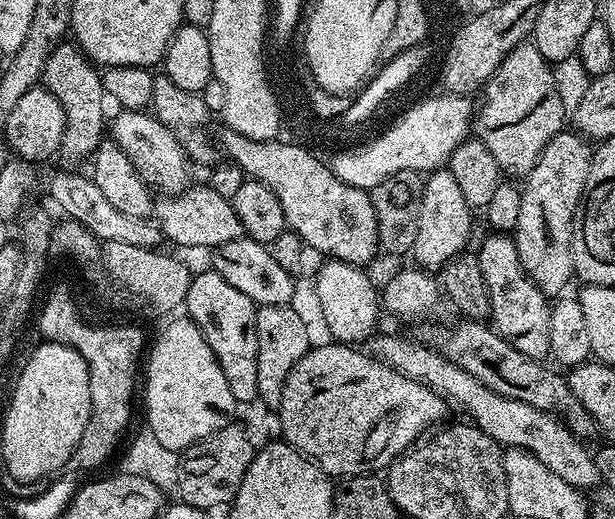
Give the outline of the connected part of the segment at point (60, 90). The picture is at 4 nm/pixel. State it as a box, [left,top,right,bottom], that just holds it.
[42,40,105,162]

